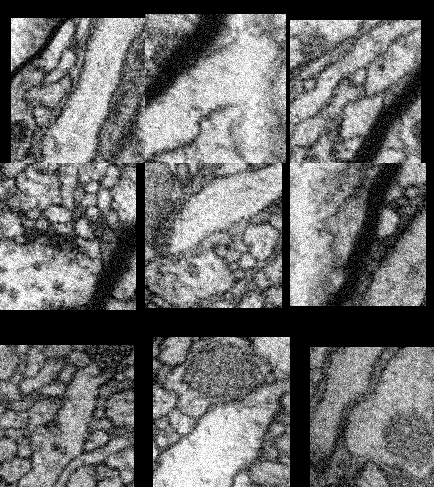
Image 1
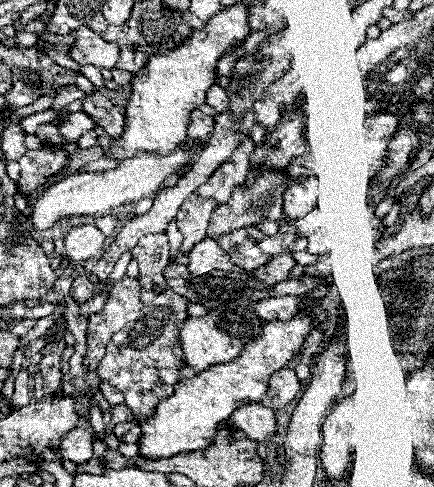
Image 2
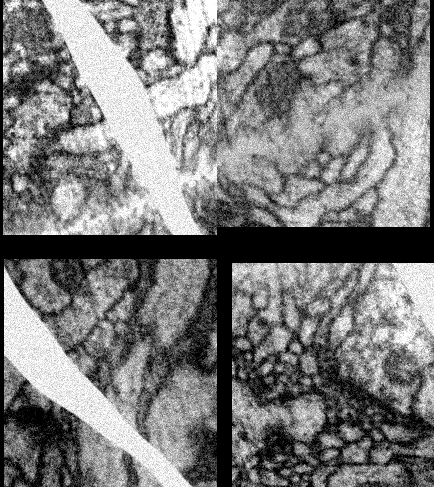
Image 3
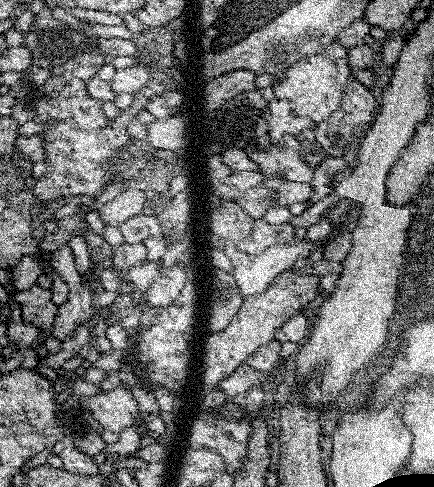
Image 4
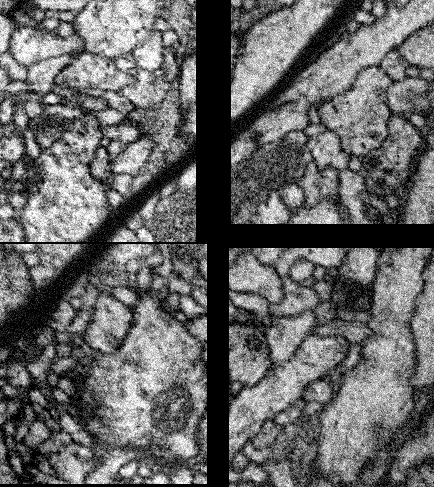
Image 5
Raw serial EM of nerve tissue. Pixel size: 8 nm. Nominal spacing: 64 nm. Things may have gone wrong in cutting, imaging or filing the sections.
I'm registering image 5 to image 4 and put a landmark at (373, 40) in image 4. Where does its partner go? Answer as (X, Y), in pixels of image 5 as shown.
(416, 75)

